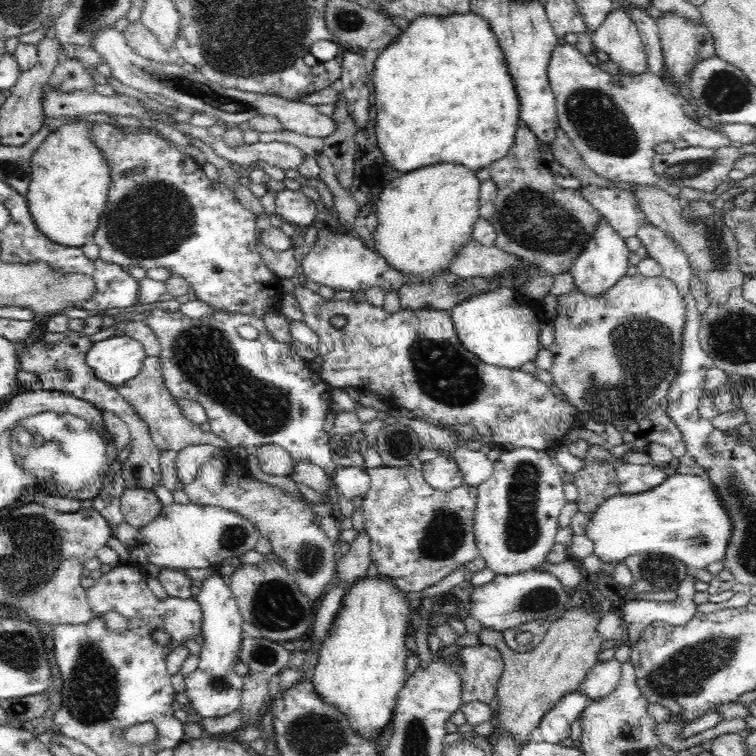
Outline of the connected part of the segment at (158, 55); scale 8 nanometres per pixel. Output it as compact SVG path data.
M141 20L130 22L123 31L123 36L130 48L144 58L162 63L175 62L170 59L168 50L163 50L162 45L156 41L156 35L152 34L152 31L148 30Z

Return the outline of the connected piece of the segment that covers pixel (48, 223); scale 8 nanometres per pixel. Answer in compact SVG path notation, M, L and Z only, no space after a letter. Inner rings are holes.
M68 122L50 132L32 155L27 203L38 230L61 246L91 245L109 195L110 167L91 139L94 122Z

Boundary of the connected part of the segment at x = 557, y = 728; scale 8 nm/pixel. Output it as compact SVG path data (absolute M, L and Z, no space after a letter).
M579 688L560 698L560 702L548 710L539 725L543 740L558 744L560 740L568 738L572 722L580 717L587 704L586 697L579 692Z

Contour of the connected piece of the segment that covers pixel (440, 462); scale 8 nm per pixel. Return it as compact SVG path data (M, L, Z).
M443 454L424 463L422 475L430 487L440 491L452 491L464 483L454 457Z

